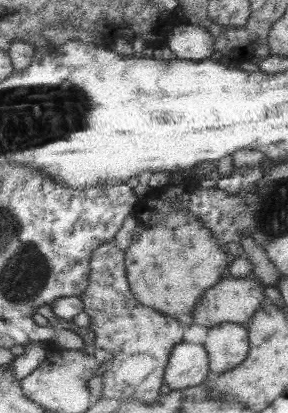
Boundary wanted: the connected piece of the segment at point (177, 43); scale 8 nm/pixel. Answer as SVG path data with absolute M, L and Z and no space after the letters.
M191 23L173 30L169 46L181 60L207 60L215 54L215 38L208 29Z

